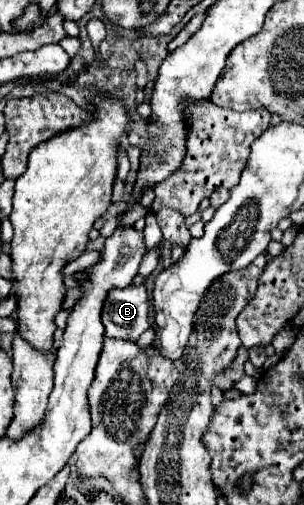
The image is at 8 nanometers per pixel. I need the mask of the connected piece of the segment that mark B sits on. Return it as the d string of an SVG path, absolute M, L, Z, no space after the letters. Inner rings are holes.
M141 283L123 289L109 289L101 319L107 337L137 341L139 335L151 327L147 287Z

